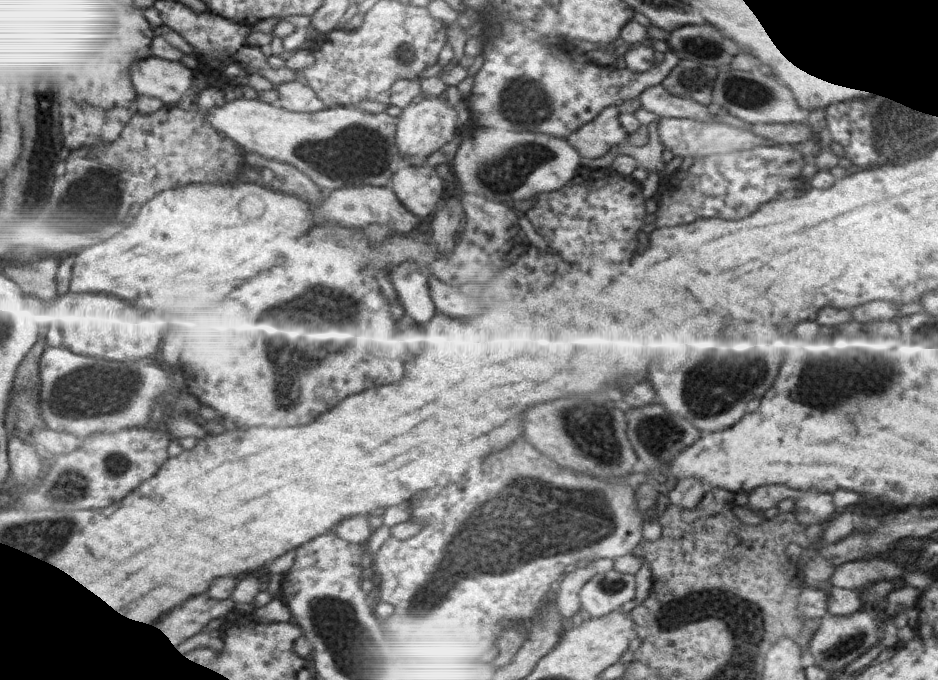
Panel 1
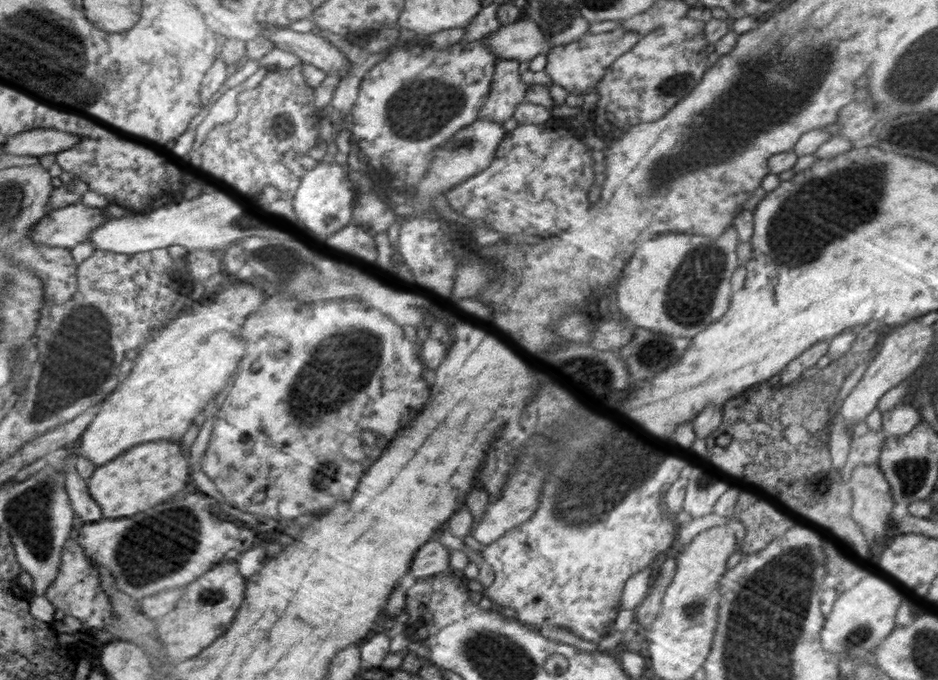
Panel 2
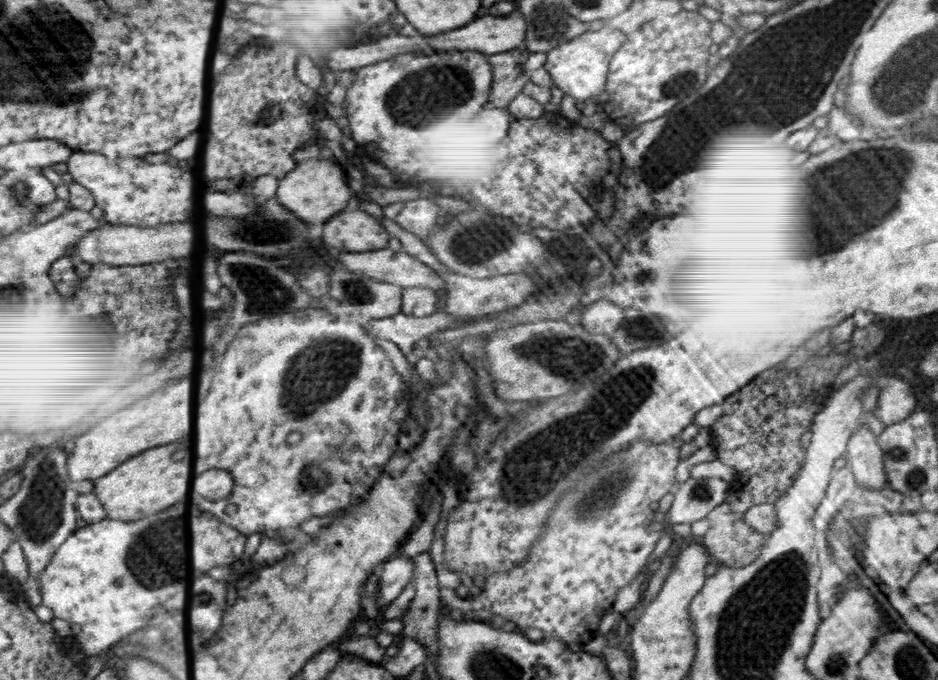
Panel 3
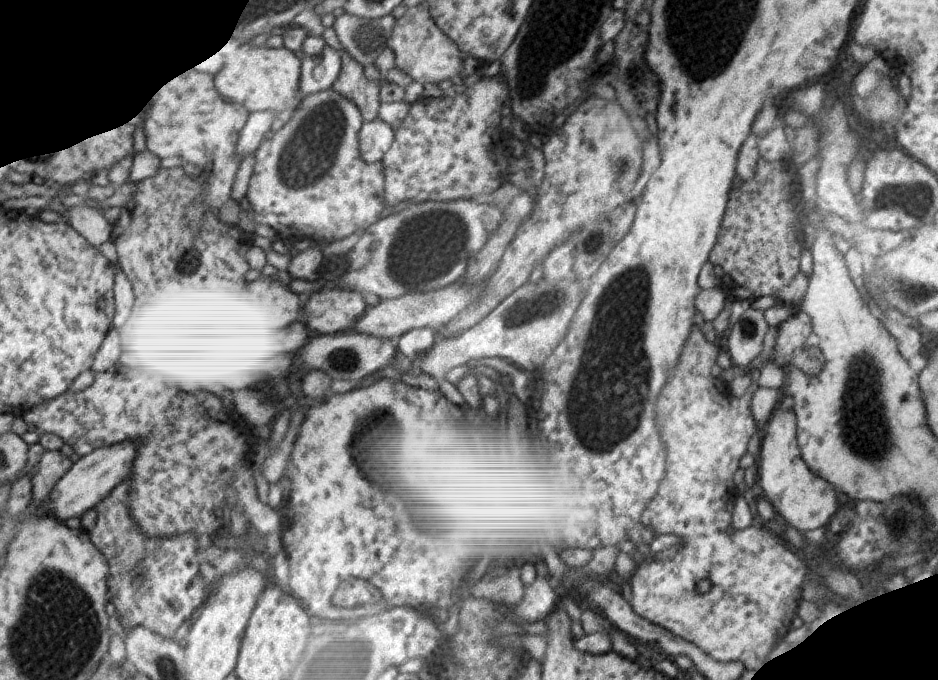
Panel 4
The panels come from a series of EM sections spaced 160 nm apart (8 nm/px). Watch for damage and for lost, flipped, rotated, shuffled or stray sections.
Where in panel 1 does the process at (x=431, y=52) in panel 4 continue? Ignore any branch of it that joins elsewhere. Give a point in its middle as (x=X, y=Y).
(x=686, y=138)

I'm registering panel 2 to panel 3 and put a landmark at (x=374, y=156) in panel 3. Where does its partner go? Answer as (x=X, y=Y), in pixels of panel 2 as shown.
(x=375, y=172)

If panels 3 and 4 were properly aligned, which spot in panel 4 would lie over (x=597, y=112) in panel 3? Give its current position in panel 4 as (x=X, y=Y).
(x=451, y=77)

